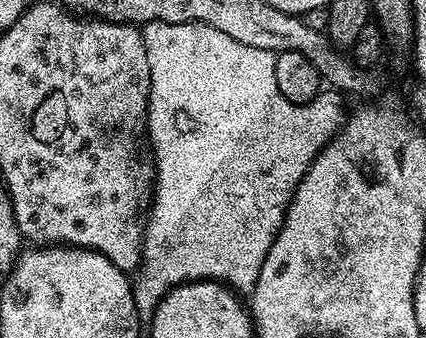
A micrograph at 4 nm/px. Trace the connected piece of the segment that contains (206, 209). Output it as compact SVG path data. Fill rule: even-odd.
M150 21L148 25L142 26L141 32L151 68L151 90L147 100L145 137L148 142L151 140L149 153L155 166L155 184L149 216L146 218L143 231L143 256L137 270L139 282L137 280L134 282L133 292L135 309L140 318L150 319L155 314L159 300L170 289L174 289L176 285L185 285L189 281L217 281L240 294L250 294L261 275L261 265L265 263L265 257L269 255L271 244L275 242L275 236L279 234L279 229L283 225L283 218L287 215L287 204L291 201L291 196L295 194L295 188L309 171L315 157L339 132L345 120L345 112L343 113L343 105L339 102L340 94L335 91L320 91L307 105L289 103L289 99L285 99L285 95L277 91L276 54L257 47L245 47L245 43L237 43L237 39L208 25L201 25L198 21L189 23Z

